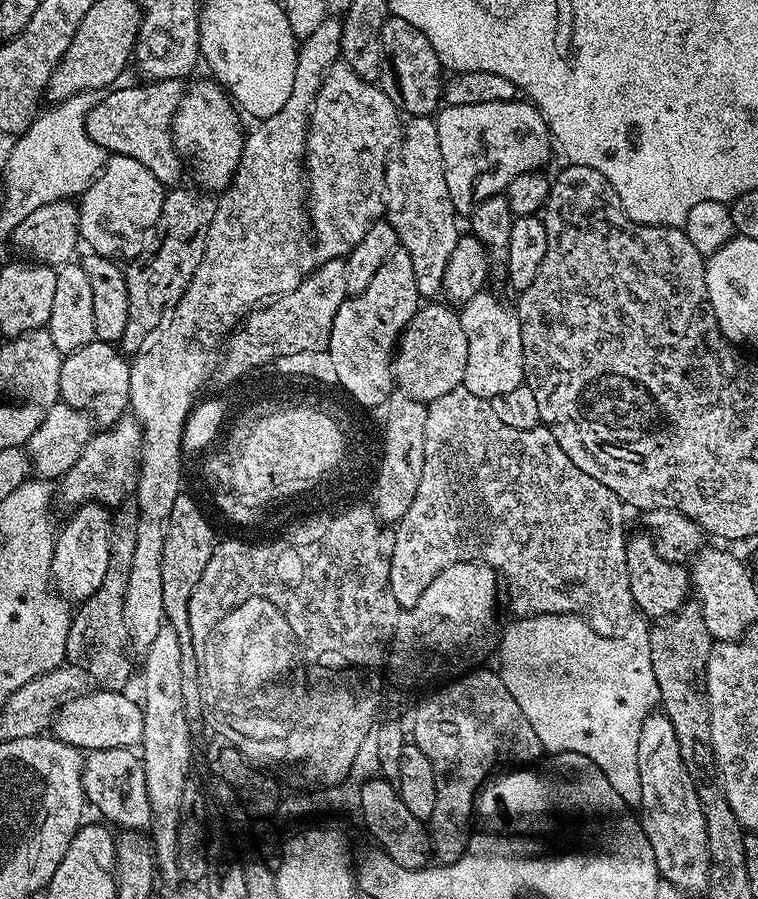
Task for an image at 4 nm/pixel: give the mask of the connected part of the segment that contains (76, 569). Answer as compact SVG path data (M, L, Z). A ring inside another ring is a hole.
M81 504L76 512L56 533L54 558L52 559L52 583L55 591L68 602L90 598L102 578L106 578L106 566L110 566L110 526L112 517L102 504Z

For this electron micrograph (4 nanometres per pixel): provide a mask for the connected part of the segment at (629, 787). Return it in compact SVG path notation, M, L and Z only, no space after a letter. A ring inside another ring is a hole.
M542 614L522 616L511 622L500 640L498 671L502 682L506 682L506 690L510 690L514 702L526 714L526 722L534 726L541 749L548 754L573 752L590 758L602 770L606 782L614 786L618 798L631 805L640 795L638 734L642 734L642 722L660 703L654 666L650 666L649 629L625 627L624 640L620 640L598 634L580 616Z

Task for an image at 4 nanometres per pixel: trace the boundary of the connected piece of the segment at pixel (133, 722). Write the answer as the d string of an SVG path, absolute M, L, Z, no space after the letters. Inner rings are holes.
M81 692L66 701L60 711L52 717L51 735L85 753L115 748L135 749L143 738L143 707L133 700L124 692Z

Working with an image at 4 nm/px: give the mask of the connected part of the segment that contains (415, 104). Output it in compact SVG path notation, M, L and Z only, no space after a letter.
M389 15L380 30L380 41L387 71L378 81L379 87L396 103L401 113L409 117L431 117L442 104L442 65L438 54L434 54L434 46L430 46L430 38L426 38L422 30L410 26L410 22Z

